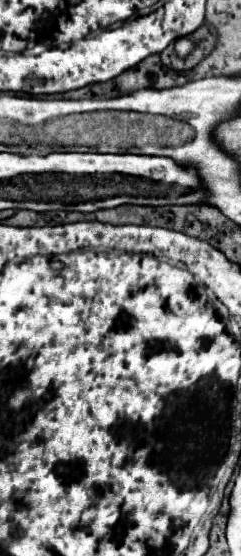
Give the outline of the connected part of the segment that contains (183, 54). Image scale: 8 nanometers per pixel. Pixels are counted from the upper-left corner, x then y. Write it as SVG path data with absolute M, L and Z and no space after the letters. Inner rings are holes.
M179 38L179 40L175 42L175 54L177 54L179 58L187 58L187 56L195 50L195 46L197 46L197 42L193 42L193 40L185 40L185 38Z

